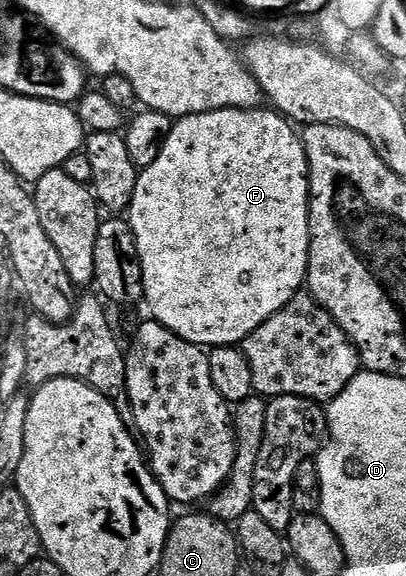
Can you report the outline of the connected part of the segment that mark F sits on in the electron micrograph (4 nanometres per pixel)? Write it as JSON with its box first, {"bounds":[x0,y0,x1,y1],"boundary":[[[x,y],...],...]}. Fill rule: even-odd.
{"bounds":[126,109,310,348],"boundary":[[[275,109],[255,110],[215,110],[191,114],[173,121],[170,136],[158,152],[158,160],[150,168],[139,171],[134,200],[126,211],[126,221],[132,227],[138,248],[138,260],[144,281],[143,301],[148,302],[148,310],[153,319],[176,333],[184,341],[201,348],[236,346],[243,343],[254,328],[258,328],[270,316],[274,316],[295,294],[301,293],[308,277],[308,249],[310,248],[310,220],[308,219],[308,157],[297,127]]]}

